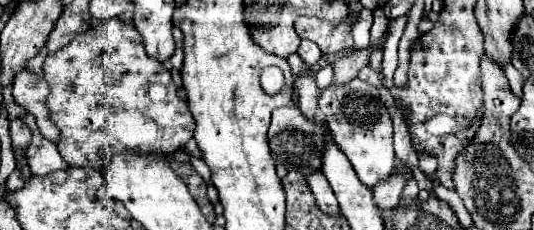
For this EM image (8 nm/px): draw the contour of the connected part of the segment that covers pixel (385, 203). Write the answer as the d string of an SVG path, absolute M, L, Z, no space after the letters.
M406 166L404 174L398 174L394 170L394 174L390 174L390 178L386 178L386 182L378 182L378 186L374 188L374 200L378 204L380 210L390 210L394 206L398 206L400 202L400 194L406 186L406 182L412 178L412 170Z

